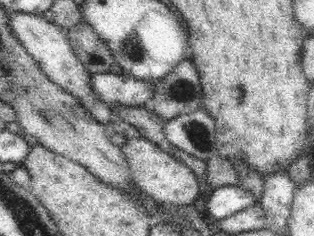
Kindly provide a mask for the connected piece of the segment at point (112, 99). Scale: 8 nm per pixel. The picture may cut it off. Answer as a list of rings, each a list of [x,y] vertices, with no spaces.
[[[120,73],[91,74],[91,87],[107,105],[121,103],[125,106],[143,105],[155,94],[153,82],[136,79]]]

